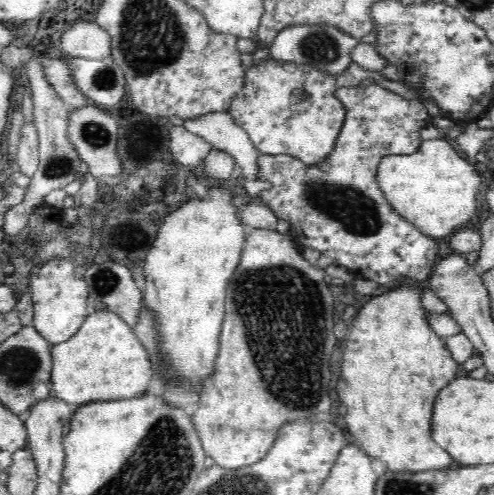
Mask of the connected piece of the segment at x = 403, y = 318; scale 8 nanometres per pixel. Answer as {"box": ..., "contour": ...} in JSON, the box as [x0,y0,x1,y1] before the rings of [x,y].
{"box":[336,281,461,470],"contour":[[[400,281],[384,294],[372,296],[368,302],[364,302],[346,334],[340,374],[336,382],[338,398],[347,412],[342,418],[342,426],[348,428],[362,451],[370,458],[386,463],[388,470],[434,470],[456,464],[430,436],[429,420],[434,397],[461,371],[460,365],[446,347],[445,338],[438,335],[430,325],[429,312],[422,305],[422,296],[427,291],[431,292],[428,282]]]}

